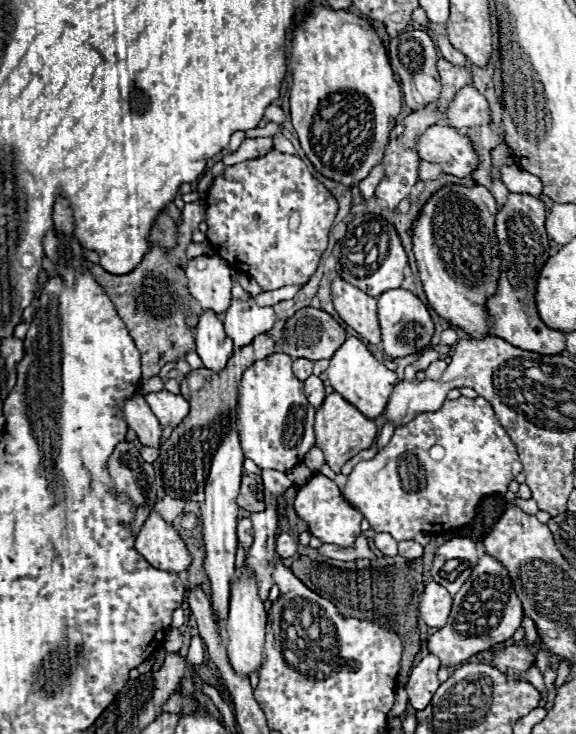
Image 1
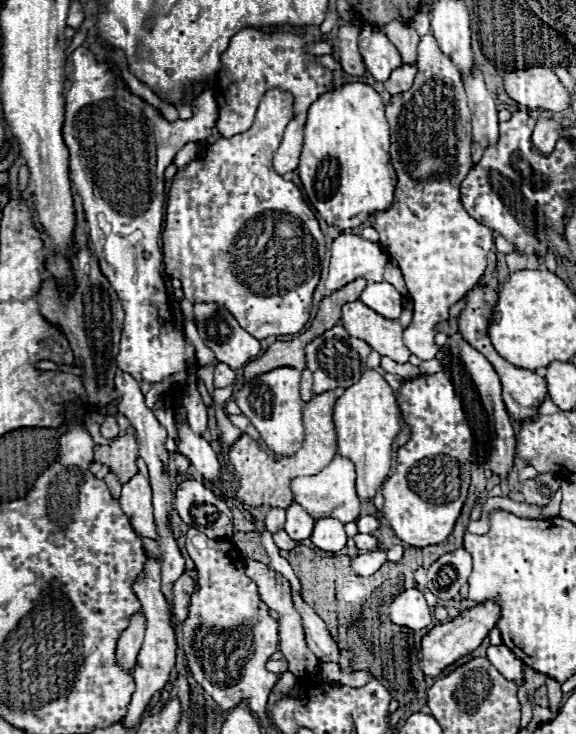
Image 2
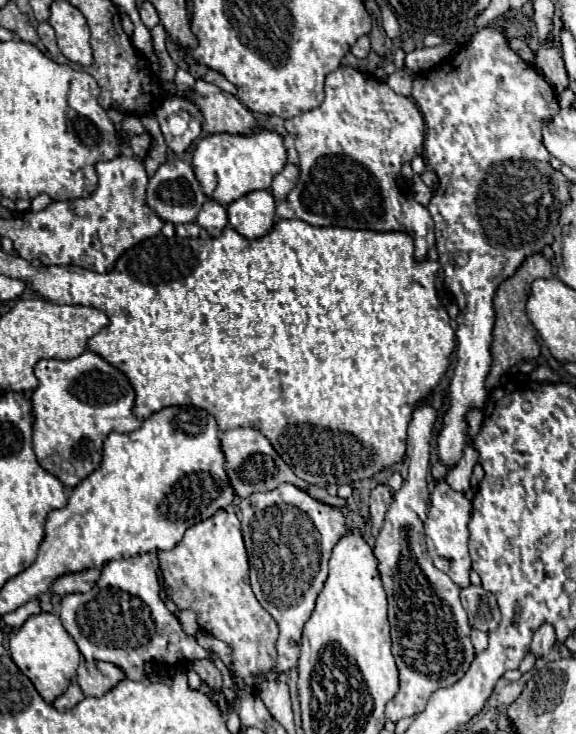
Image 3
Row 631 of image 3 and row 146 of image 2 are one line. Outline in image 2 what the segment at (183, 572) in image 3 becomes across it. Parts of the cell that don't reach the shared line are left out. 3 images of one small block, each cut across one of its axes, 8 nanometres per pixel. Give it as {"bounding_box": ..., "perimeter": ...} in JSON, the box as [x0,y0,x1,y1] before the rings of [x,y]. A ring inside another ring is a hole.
{"bounding_box":[162,88,326,340],"perimeter":[[[280,88],[268,90],[250,130],[208,142],[192,162],[178,168],[166,202],[166,226],[162,232],[166,274],[182,282],[182,292],[188,302],[220,304],[258,340],[294,334],[304,328],[312,310],[312,292],[320,280],[316,268],[320,268],[326,250],[318,220],[302,200],[300,190],[272,168],[272,156],[280,146],[286,124],[294,116],[292,106],[294,98],[288,92]]]}

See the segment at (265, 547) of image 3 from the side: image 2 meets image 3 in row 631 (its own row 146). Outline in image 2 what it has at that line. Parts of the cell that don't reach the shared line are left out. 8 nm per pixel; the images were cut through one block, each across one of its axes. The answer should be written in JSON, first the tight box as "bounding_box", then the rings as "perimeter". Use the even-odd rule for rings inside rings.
{"bounding_box":[214,28,334,176],"perimeter":[[[242,28],[236,36],[232,36],[228,50],[222,56],[224,68],[218,74],[214,98],[218,102],[218,120],[216,130],[224,136],[236,136],[246,132],[252,126],[256,108],[264,94],[272,88],[282,88],[294,96],[296,102],[296,114],[288,122],[288,128],[284,132],[284,140],[280,142],[280,148],[276,150],[276,162],[274,170],[280,176],[290,176],[300,164],[300,152],[302,152],[302,140],[304,140],[304,122],[306,112],[312,102],[316,102],[324,92],[334,90],[332,84],[332,70],[324,68],[322,64],[316,64],[316,56],[306,52],[306,46],[314,46],[316,40],[312,34],[292,34],[292,32],[260,32],[254,28]]]}

